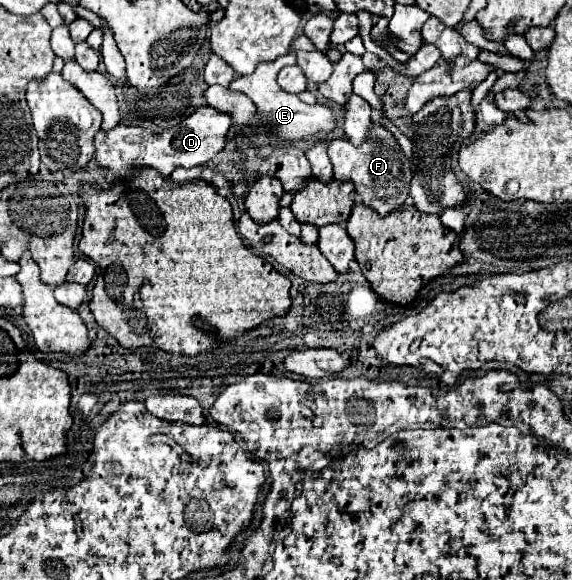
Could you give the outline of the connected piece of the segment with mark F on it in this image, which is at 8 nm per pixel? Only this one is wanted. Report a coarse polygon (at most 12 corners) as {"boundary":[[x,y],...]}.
{"boundary":[[372,123],[362,145],[328,143],[334,177],[380,215],[404,205],[412,169]]}

